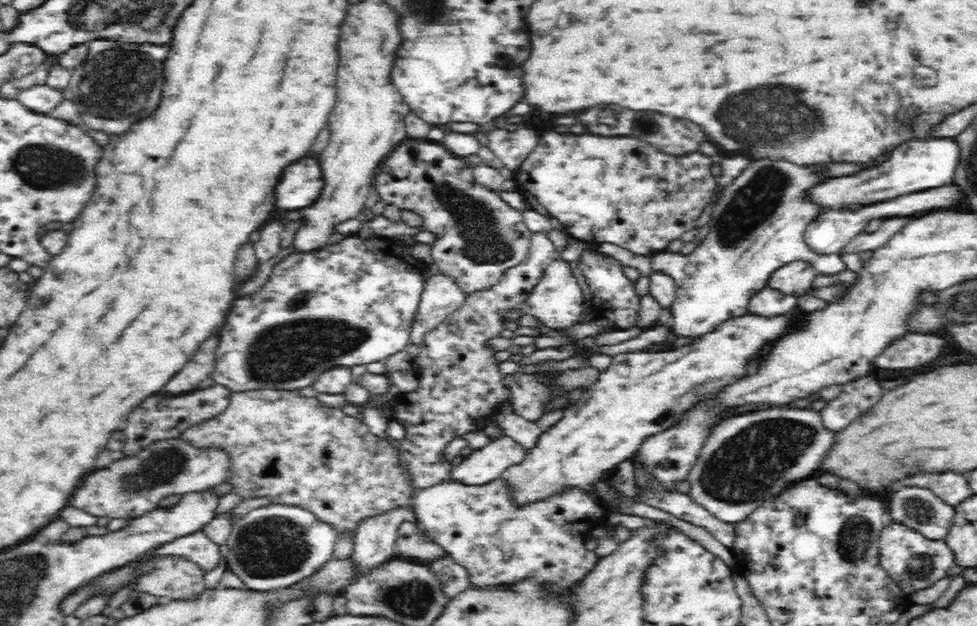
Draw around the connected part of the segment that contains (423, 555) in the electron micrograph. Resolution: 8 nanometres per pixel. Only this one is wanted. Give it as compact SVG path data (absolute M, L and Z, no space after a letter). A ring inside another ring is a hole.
M409 517L400 526L398 526L396 555L413 559L414 561L432 562L434 558L444 556L445 550L434 540L423 532L423 527Z

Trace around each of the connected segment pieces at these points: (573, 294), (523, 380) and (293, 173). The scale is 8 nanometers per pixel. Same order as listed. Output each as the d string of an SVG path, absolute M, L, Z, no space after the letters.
M556 259L545 271L544 276L534 285L534 288L528 294L526 300L521 304L522 314L533 316L553 329L565 330L578 324L583 314L592 314L590 308L585 308L583 304L582 289L578 285L576 278L572 275L572 269L569 263L564 259Z
M530 373L503 375L504 387L510 389L510 401L513 409L529 421L542 418L542 408L547 402L547 392L540 387Z
M302 158L286 168L282 184L278 184L278 206L286 210L306 208L314 204L324 188L322 168L314 158Z

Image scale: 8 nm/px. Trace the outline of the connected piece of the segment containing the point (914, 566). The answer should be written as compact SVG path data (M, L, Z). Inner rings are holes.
M890 520L879 538L880 559L882 568L886 569L890 579L910 596L916 590L932 586L946 576L946 572L956 564L956 556L945 539L930 540L917 529L902 524L900 520Z

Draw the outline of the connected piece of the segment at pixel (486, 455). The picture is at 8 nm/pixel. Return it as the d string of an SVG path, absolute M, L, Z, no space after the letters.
M498 436L487 446L472 451L450 472L450 478L462 484L488 484L502 476L502 472L514 464L520 464L526 450L510 436Z

